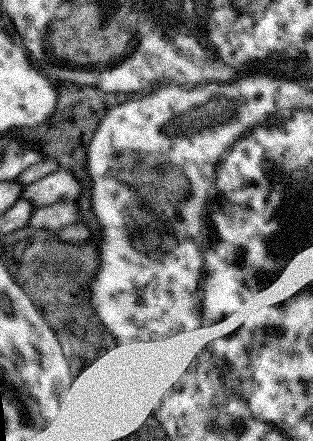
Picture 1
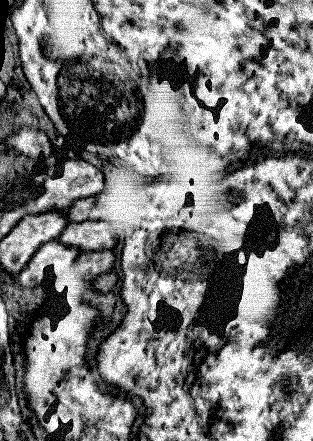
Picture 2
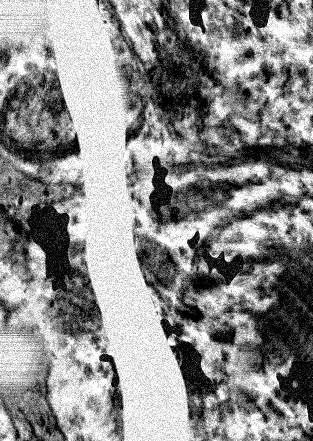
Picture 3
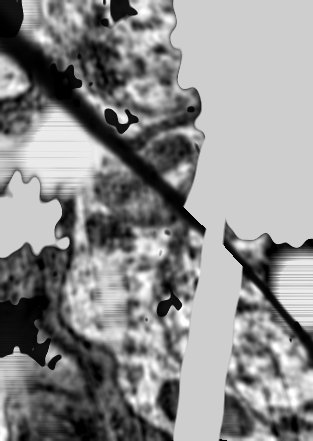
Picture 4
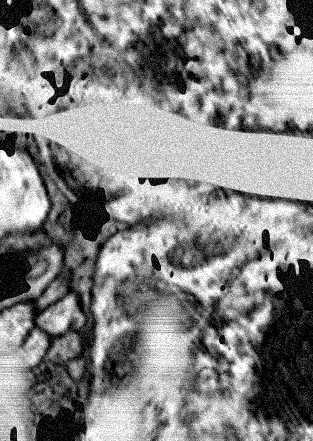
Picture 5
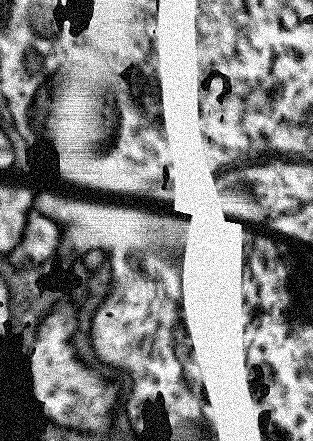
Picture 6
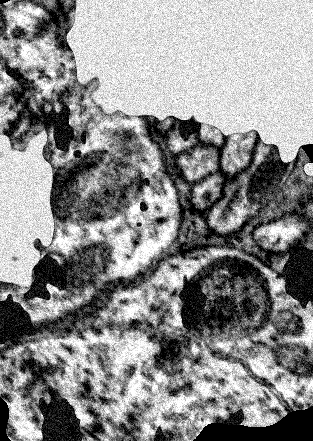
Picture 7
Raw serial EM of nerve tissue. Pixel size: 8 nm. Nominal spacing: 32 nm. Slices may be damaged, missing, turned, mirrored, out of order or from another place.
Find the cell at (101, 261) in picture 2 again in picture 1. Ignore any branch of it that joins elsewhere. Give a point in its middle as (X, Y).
(49, 218)

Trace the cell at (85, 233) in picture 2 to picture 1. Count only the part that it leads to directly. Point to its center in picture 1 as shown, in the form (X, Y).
(55, 188)

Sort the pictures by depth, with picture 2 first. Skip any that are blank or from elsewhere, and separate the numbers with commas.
2, 7, 6, 4, 5, 3, 1

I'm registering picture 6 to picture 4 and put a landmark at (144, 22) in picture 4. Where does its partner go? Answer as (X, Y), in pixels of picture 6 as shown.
(230, 53)

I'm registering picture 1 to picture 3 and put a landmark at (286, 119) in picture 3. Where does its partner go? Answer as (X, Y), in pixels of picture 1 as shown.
(280, 31)

